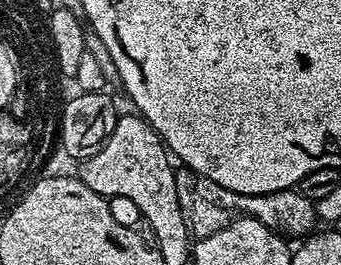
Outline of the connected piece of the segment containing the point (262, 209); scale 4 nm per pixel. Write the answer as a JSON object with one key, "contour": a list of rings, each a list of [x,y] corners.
{"contour":[[[182,167],[176,171],[175,188],[178,192],[178,203],[182,208],[184,220],[191,236],[204,238],[223,227],[235,215],[249,215],[261,221],[271,231],[286,237],[303,238],[311,234],[318,223],[316,206],[301,195],[298,189],[278,190],[266,194],[238,194],[209,178],[203,178],[196,171]]]}

